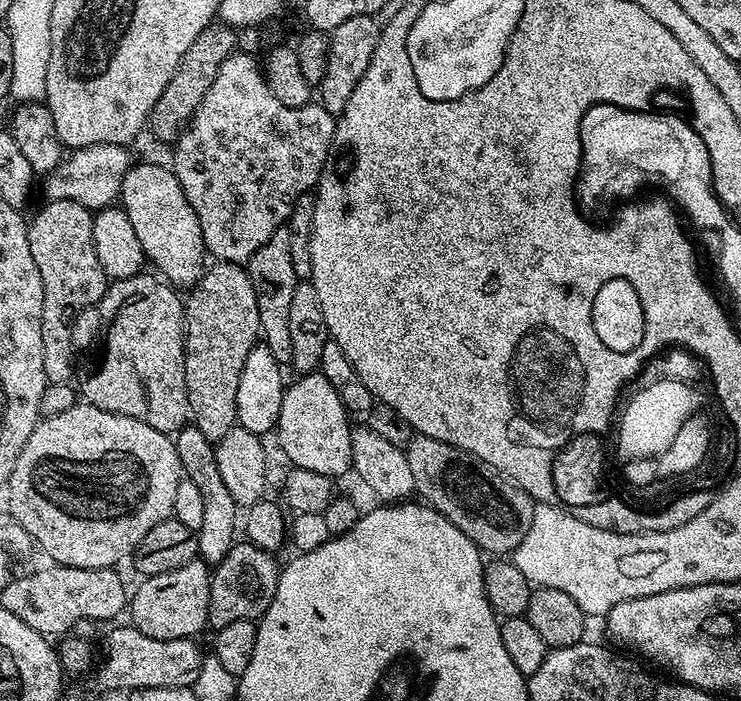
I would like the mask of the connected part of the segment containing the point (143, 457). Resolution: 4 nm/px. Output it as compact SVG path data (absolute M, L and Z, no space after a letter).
M77 402L70 410L66 410L62 414L54 414L53 416L45 416L43 419L37 423L36 429L30 434L30 438L26 442L26 446L22 446L22 450L18 454L18 462L14 466L12 471L12 477L8 479L6 485L6 491L8 491L8 503L6 503L6 508L12 513L14 519L19 522L23 528L26 530L28 535L32 536L35 547L37 549L41 548L46 555L49 556L49 561L55 562L56 564L64 564L67 568L110 568L119 565L119 560L123 556L131 557L135 553L136 547L142 542L142 538L146 538L146 534L150 534L150 530L154 530L154 526L158 526L158 522L169 519L172 516L172 507L174 506L174 497L178 490L178 482L182 478L182 469L180 466L180 460L178 456L178 450L176 449L173 437L166 432L159 432L154 430L154 426L146 426L146 422L138 422L134 418L129 416L119 416L113 412L107 412L106 410L98 410L93 404L85 404L83 402Z

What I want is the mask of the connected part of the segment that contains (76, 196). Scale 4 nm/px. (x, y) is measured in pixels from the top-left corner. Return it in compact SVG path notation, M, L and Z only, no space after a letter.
M95 144L75 149L45 175L48 176L44 180L45 197L48 200L73 200L93 210L115 205L124 175L130 167L128 151L127 147L119 144Z

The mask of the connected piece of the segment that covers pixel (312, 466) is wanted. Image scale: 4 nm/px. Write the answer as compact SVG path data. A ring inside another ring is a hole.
M319 370L301 375L296 381L289 383L284 390L282 398L282 410L280 411L280 448L284 456L289 460L289 465L302 470L314 470L314 474L326 474L333 478L339 478L344 471L351 469L352 465L352 431L353 425L348 425L350 414L342 406L338 394L334 394L334 386L326 382L326 378Z

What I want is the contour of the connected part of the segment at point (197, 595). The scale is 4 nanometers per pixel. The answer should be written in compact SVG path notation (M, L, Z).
M197 558L178 570L166 574L150 576L139 581L136 592L130 596L131 627L142 634L159 640L177 640L178 638L196 638L203 628L209 627L208 599L212 577L209 565Z

